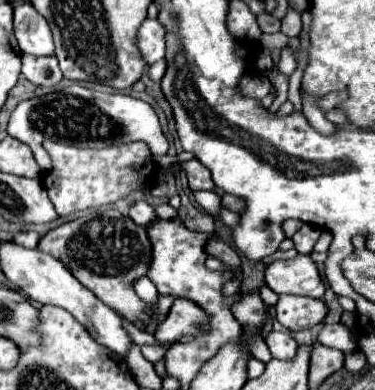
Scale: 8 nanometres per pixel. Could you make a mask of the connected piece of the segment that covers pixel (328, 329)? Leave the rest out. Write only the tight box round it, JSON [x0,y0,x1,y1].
[318,323,358,353]

